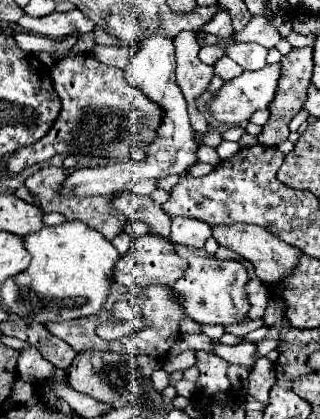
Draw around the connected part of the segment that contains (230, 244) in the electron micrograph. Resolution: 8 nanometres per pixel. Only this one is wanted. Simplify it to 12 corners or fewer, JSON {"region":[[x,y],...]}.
{"region":[[257,224],[213,226],[265,284],[291,274],[301,250]]}

